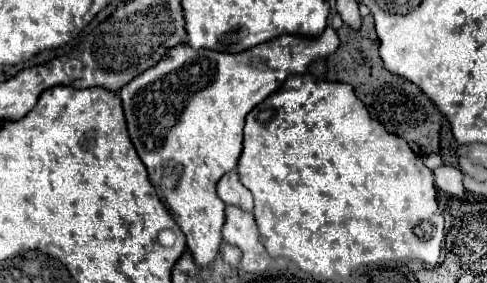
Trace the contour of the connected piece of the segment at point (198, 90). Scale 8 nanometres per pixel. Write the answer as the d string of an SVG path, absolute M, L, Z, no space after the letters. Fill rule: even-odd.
M328 25L320 37L282 35L242 53L218 53L206 49L190 49L190 45L176 45L166 53L162 63L150 67L136 79L132 79L118 93L122 99L130 139L148 169L150 181L156 187L160 199L166 203L182 233L186 235L188 249L194 255L198 267L208 267L218 255L222 245L224 227L224 203L216 195L218 179L236 169L242 151L242 127L244 117L262 99L274 93L288 75L306 73L308 65L316 59L326 59L340 45L336 31Z

